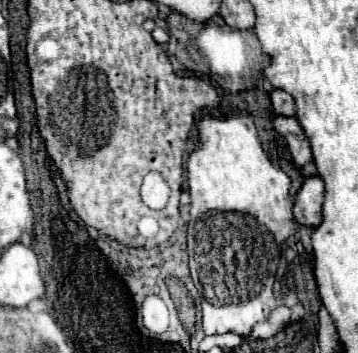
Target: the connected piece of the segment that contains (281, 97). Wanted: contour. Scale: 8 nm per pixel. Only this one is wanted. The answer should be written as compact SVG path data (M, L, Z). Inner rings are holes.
M273 90L271 92L271 104L273 104L275 112L281 114L281 116L289 116L289 118L295 116L295 100L287 92Z

